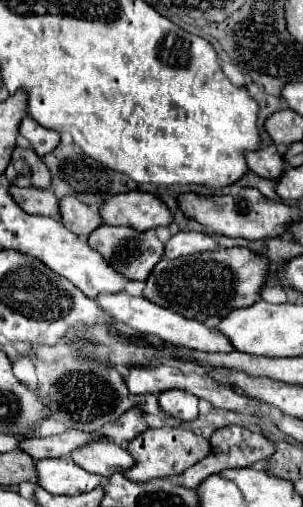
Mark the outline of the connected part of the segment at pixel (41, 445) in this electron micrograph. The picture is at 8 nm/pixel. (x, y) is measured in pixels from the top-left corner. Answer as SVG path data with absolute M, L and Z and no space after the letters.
M67 430L63 434L39 438L39 436L23 436L17 438L19 450L27 452L35 460L43 458L65 458L69 456L75 448L87 444L91 440L91 434L79 432L79 430Z

